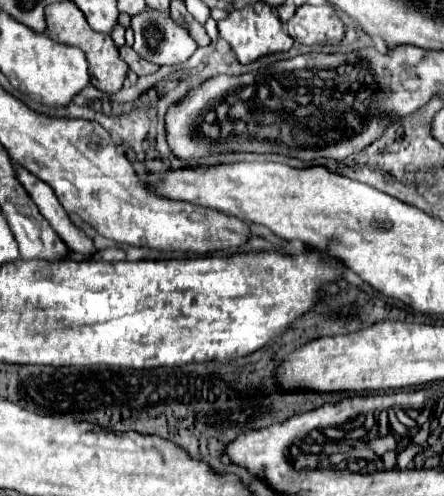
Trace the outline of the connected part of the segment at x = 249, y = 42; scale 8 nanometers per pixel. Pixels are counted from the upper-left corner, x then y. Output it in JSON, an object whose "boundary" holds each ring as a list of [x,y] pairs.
{"boundary":[[[264,1],[250,3],[248,7],[242,7],[242,9],[232,9],[232,13],[228,13],[226,19],[218,21],[218,31],[220,31],[220,37],[230,43],[240,63],[252,63],[266,53],[288,51],[294,43],[294,39],[284,31],[284,25],[278,19],[276,9],[268,7],[268,3]]]}

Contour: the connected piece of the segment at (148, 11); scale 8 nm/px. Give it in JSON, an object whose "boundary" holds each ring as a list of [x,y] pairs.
{"boundary":[[[146,5],[146,9],[140,15],[132,17],[132,29],[134,29],[134,49],[136,53],[140,53],[144,59],[158,63],[158,65],[178,65],[184,63],[186,59],[192,57],[192,53],[196,51],[198,43],[190,37],[188,29],[178,25],[170,13],[168,15],[160,15],[160,11],[152,11],[152,7]]]}

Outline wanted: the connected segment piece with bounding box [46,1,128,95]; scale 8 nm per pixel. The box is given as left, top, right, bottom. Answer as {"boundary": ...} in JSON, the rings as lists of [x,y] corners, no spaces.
{"boundary":[[[62,1],[62,3],[48,5],[46,7],[46,23],[48,23],[46,31],[48,31],[50,39],[54,39],[58,43],[64,43],[64,45],[80,47],[86,53],[88,63],[90,63],[90,81],[92,81],[94,87],[98,87],[100,91],[110,93],[110,95],[114,95],[122,87],[122,83],[126,79],[126,73],[128,73],[128,65],[120,59],[118,47],[114,45],[110,35],[92,31],[92,27],[88,27],[88,21],[84,19],[84,13],[72,1]]]}

